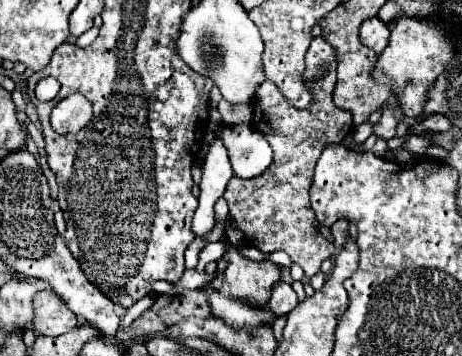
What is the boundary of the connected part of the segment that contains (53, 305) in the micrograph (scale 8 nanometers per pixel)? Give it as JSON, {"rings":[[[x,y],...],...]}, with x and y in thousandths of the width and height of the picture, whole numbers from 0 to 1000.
{"rings":[[[95,812],[74,834],[74,924],[91,941],[134,941],[169,919],[169,890],[152,879],[143,851],[113,817]]]}

